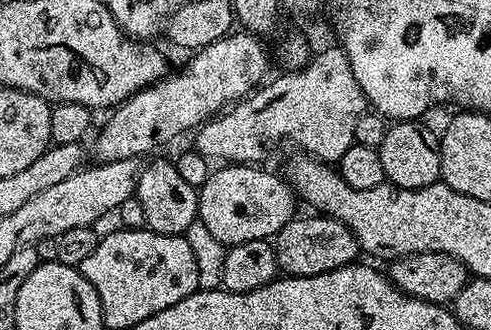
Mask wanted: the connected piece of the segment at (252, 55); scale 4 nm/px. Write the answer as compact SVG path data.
M249 33L238 34L228 34L220 41L212 41L212 45L201 47L199 51L189 56L190 64L187 67L180 68L175 75L167 74L157 83L142 88L141 91L130 96L126 102L119 103L117 107L113 108L109 112L110 120L99 129L98 136L96 136L97 131L93 136L95 139L92 155L95 155L95 160L98 163L111 163L125 159L138 159L146 154L149 156L154 153L149 153L149 151L154 151L157 147L172 142L177 135L182 135L185 131L193 132L201 127L206 120L214 118L215 115L251 94L267 78L266 55L268 59L268 51L267 48L266 51L262 48L263 40L259 36Z

